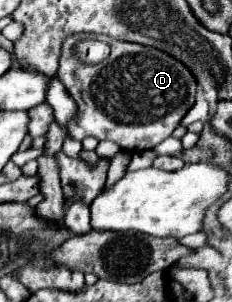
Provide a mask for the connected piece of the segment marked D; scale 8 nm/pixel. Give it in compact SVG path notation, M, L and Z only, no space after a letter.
M70 35L62 43L60 67L56 71L56 77L66 85L66 91L70 93L70 97L76 101L76 107L78 107L76 117L68 121L68 135L76 141L82 141L86 137L96 137L98 141L110 139L110 141L118 143L120 149L130 151L130 153L156 147L166 137L170 137L170 133L178 127L180 119L192 107L194 95L196 95L194 77L182 63L178 63L174 57L166 55L164 51L150 49L150 47L144 47L138 43L118 41L118 39L106 37L106 35L98 35L98 37L100 37L100 41L106 41L112 47L110 57L98 65L82 65L72 57L72 43L76 43L80 39L88 39L88 37Z

